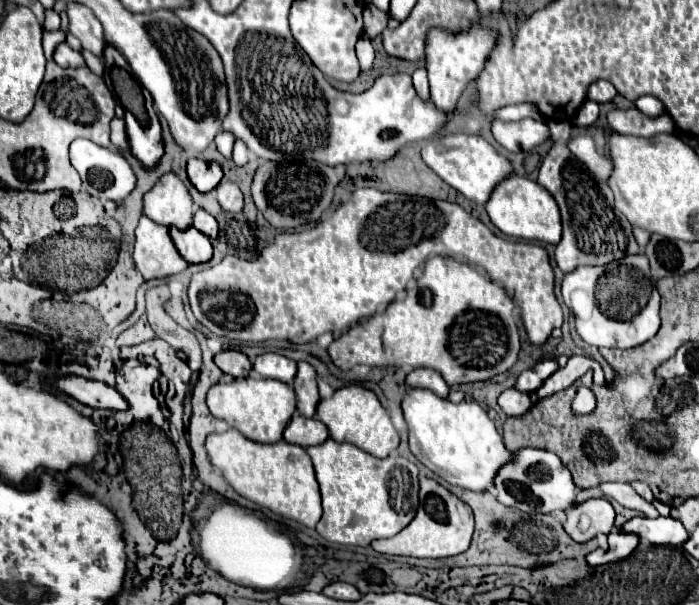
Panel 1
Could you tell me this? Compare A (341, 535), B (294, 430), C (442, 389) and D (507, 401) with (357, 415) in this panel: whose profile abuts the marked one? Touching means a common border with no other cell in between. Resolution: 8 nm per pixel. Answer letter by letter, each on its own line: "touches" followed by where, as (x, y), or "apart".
A: touches (360, 448)
B: touches (325, 424)
C: apart
D: apart

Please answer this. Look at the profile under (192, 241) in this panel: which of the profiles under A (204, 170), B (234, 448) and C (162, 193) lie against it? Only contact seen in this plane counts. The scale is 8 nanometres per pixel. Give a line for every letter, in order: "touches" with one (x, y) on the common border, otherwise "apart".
A: apart
B: apart
C: touches (179, 229)

